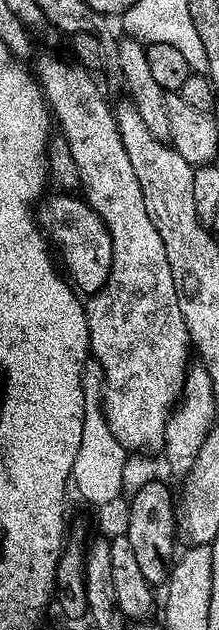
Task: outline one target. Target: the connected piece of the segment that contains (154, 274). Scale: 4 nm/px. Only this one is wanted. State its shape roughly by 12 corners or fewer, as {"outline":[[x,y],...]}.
{"outline":[[34,59],[107,225],[86,299],[103,412],[163,445],[193,358],[161,232],[92,75]]}

